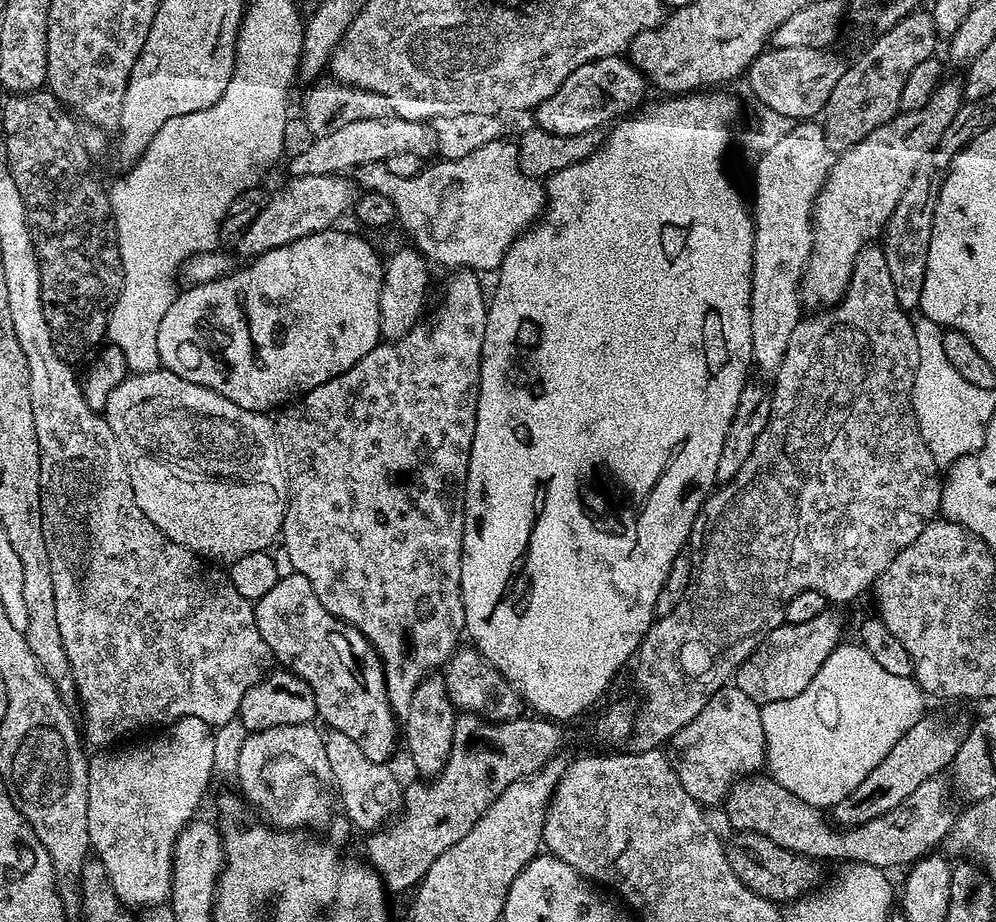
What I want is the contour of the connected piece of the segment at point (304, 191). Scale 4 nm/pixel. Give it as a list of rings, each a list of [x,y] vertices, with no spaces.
[[[340,174],[334,176],[292,176],[289,179],[289,184],[282,185],[276,193],[273,191],[269,195],[262,214],[258,214],[258,218],[254,218],[254,222],[250,222],[246,234],[242,234],[238,251],[242,255],[248,256],[247,258],[255,258],[261,256],[263,252],[269,252],[278,246],[286,246],[298,238],[304,238],[306,234],[314,234],[333,227],[337,223],[336,219],[347,208],[349,211],[354,204],[354,192],[352,194],[352,188],[354,189],[353,181],[351,179],[348,179],[349,181],[343,179],[346,178]]]

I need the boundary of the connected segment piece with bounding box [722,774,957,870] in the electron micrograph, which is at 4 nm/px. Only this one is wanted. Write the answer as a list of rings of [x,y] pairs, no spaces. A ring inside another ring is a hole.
[[[753,774],[733,783],[732,789],[724,797],[722,810],[729,816],[733,829],[762,834],[770,838],[770,842],[778,842],[778,846],[797,852],[800,856],[807,856],[813,861],[844,860],[840,862],[869,864],[875,868],[893,870],[892,868],[898,867],[899,864],[911,865],[921,856],[931,853],[935,849],[932,848],[935,844],[941,845],[947,839],[952,823],[957,818],[957,813],[954,808],[952,812],[952,804],[948,801],[948,792],[950,796],[950,784],[947,779],[931,776],[929,780],[922,782],[922,786],[918,786],[918,790],[914,790],[914,794],[909,794],[903,802],[898,802],[894,810],[886,810],[886,814],[878,814],[876,818],[870,818],[868,822],[853,824],[841,830],[834,826],[833,821],[821,809],[805,802],[801,793],[786,790],[778,780],[773,780],[771,775]]]

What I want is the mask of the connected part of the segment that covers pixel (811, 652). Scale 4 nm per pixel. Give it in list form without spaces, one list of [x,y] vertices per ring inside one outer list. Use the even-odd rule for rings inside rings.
[[[825,610],[816,618],[802,623],[783,623],[769,634],[736,671],[735,687],[749,695],[761,706],[770,702],[785,701],[806,690],[818,674],[822,663],[840,643],[840,620]]]

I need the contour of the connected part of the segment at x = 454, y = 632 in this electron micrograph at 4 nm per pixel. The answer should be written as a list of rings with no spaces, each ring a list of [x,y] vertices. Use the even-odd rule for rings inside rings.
[[[456,270],[451,273],[452,276],[444,284],[444,293],[440,296],[440,305],[436,308],[436,317],[433,318],[432,324],[425,325],[419,322],[409,330],[403,337],[391,342],[381,342],[377,344],[366,358],[362,358],[350,370],[330,378],[322,386],[314,386],[314,390],[305,392],[303,396],[291,401],[279,413],[280,417],[275,417],[276,435],[280,438],[280,454],[284,458],[284,473],[288,475],[288,508],[284,512],[284,527],[282,529],[282,545],[286,553],[293,562],[293,570],[302,574],[310,586],[314,586],[314,594],[318,594],[318,602],[330,610],[338,619],[349,624],[350,627],[358,629],[364,637],[372,643],[380,659],[384,661],[384,677],[386,678],[386,690],[388,691],[388,701],[392,707],[392,712],[397,718],[403,718],[410,714],[410,702],[414,698],[414,690],[426,679],[427,676],[433,675],[437,670],[443,669],[448,661],[452,659],[453,652],[457,651],[462,637],[465,635],[464,626],[464,603],[462,602],[462,534],[464,533],[464,479],[468,473],[468,459],[470,458],[470,446],[474,442],[474,426],[476,425],[476,411],[478,410],[478,394],[480,393],[480,359],[482,358],[482,342],[486,338],[486,322],[488,321],[488,300],[486,299],[486,288],[480,285],[481,277],[471,270]]]

